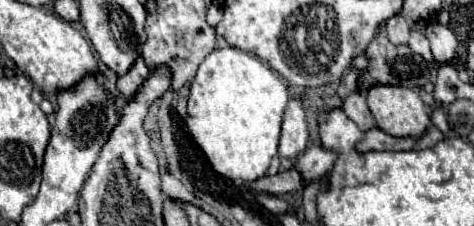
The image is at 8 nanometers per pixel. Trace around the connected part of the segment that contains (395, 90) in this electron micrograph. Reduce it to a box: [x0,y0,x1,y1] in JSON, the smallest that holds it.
[368,86,430,138]

